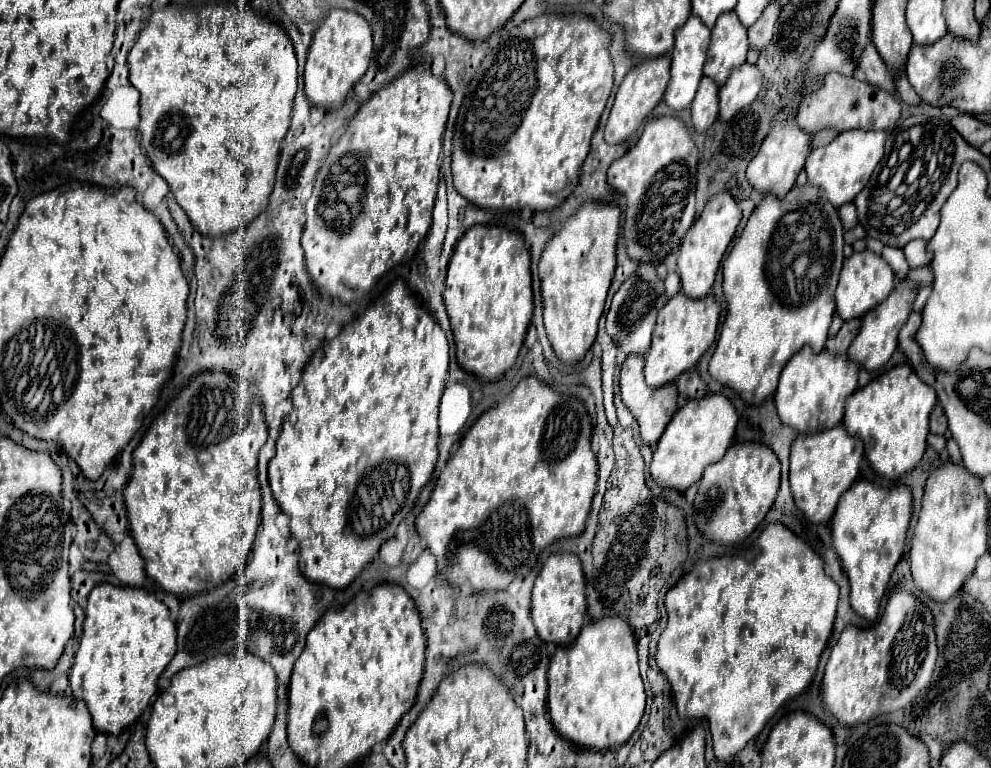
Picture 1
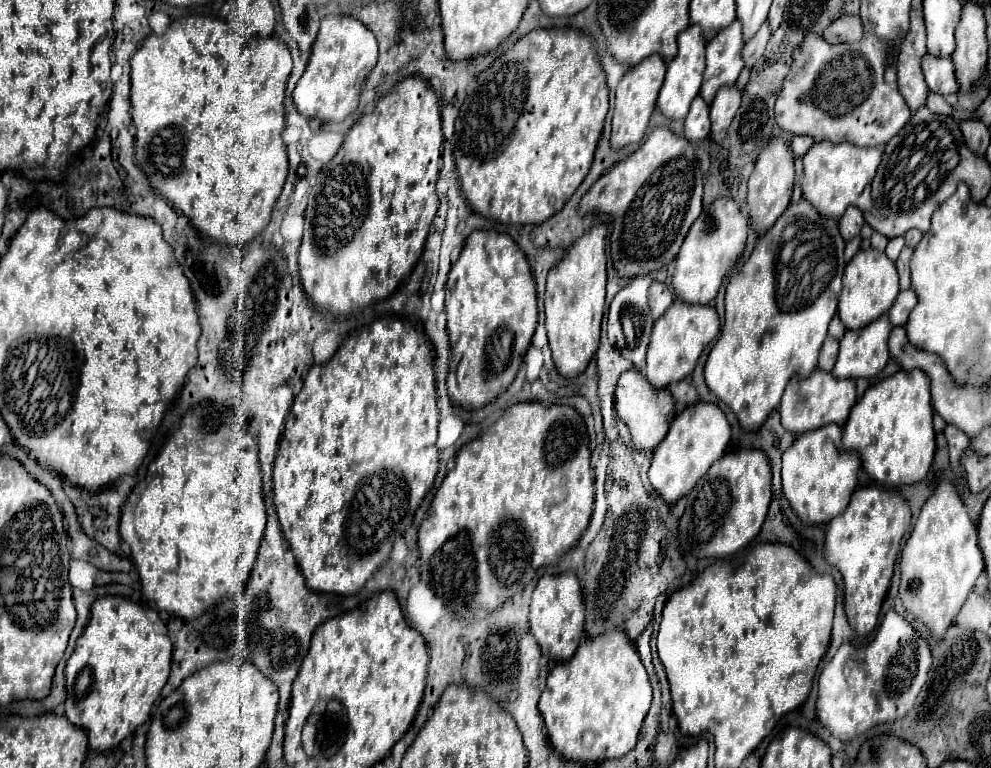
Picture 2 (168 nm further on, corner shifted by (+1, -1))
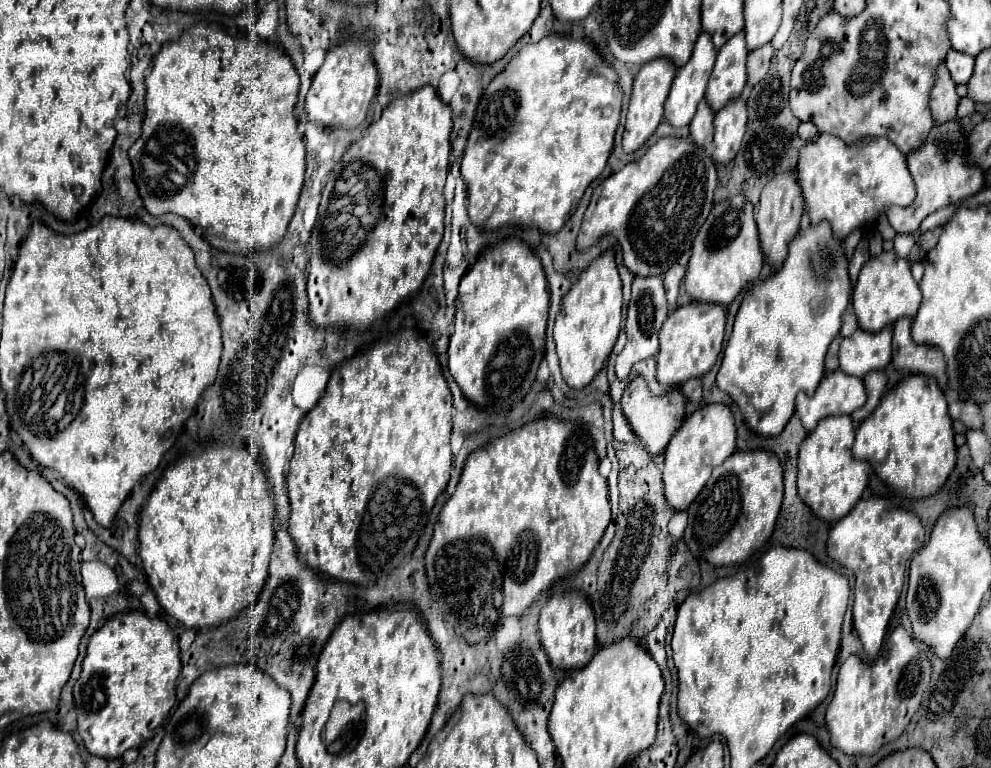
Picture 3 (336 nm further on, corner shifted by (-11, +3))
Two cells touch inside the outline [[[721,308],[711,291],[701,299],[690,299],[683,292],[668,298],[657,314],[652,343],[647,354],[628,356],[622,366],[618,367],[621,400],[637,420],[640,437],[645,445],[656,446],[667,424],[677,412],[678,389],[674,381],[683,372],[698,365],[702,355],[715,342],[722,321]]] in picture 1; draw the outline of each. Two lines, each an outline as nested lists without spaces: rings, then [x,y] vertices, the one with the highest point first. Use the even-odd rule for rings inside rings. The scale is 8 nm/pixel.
[[[710,291],[701,299],[690,299],[677,293],[668,298],[663,309],[657,314],[656,324],[652,333],[652,343],[644,355],[644,381],[651,388],[674,383],[683,372],[698,365],[704,353],[712,346],[720,327],[722,309],[715,295]]]
[[[632,355],[624,360],[622,366],[618,367],[621,390],[621,400],[627,409],[633,413],[639,425],[640,437],[645,445],[655,447],[665,432],[667,424],[672,421],[674,413],[677,412],[678,389],[674,383],[667,383],[661,387],[651,388],[644,381],[644,356]]]

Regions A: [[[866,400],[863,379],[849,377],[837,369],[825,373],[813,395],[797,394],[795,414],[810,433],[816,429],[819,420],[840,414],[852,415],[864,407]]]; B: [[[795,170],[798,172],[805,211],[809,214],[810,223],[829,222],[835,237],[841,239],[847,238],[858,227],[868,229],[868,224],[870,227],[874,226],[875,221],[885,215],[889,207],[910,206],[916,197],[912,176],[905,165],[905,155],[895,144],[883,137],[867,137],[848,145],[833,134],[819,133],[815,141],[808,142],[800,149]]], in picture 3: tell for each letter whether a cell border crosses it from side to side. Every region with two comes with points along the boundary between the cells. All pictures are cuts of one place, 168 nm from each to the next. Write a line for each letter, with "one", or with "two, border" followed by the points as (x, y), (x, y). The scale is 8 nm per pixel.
A: one
B: one

